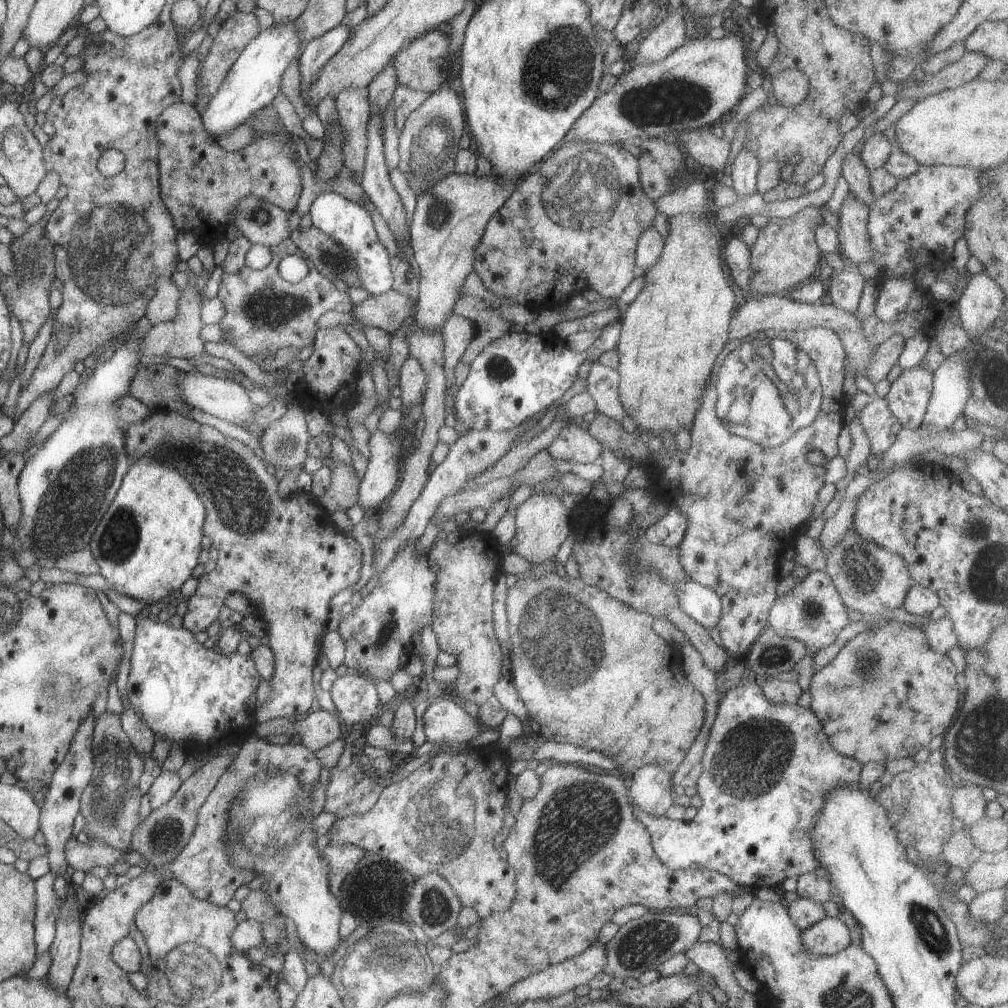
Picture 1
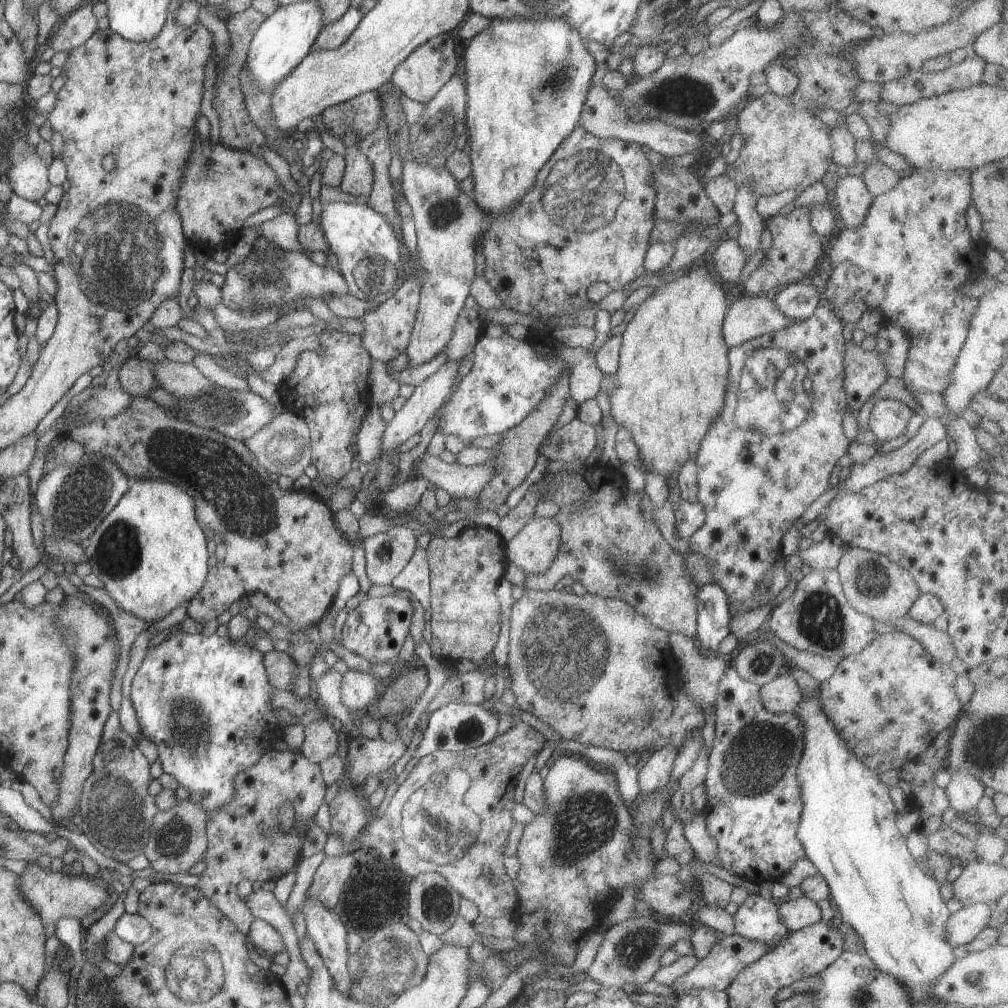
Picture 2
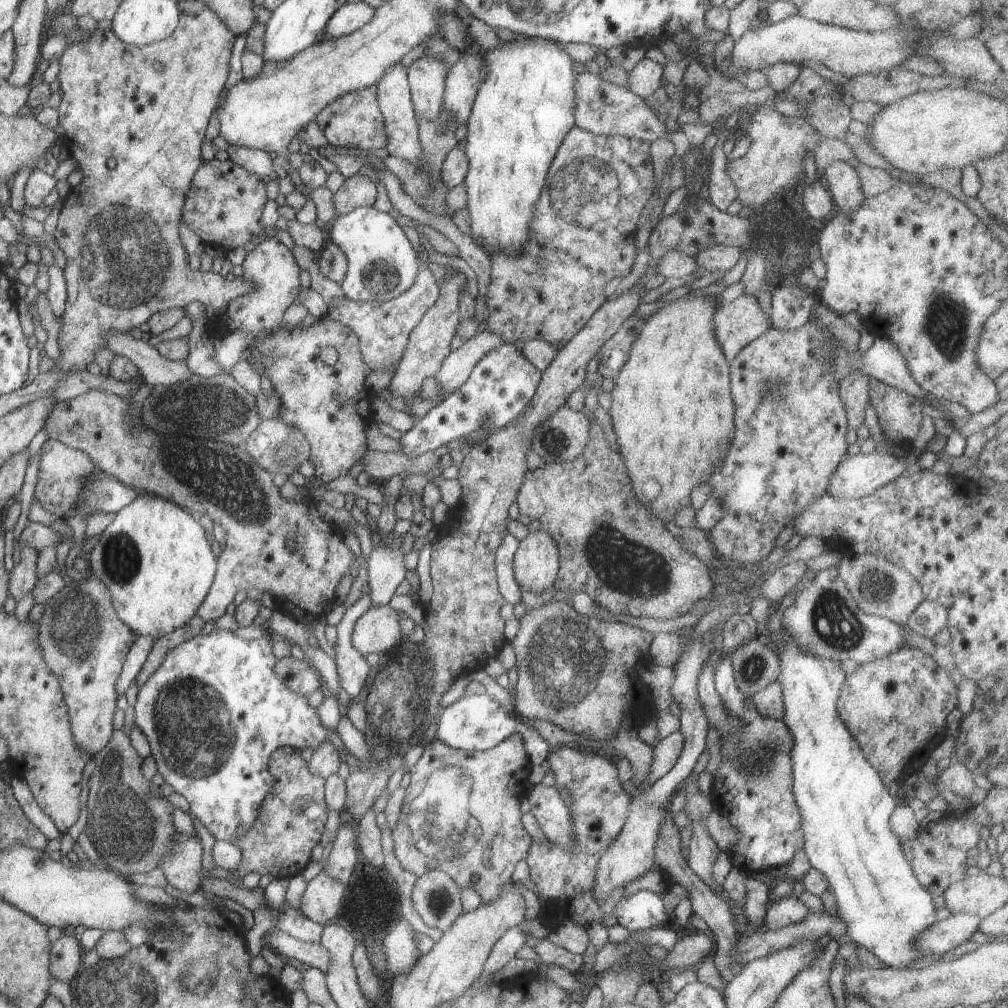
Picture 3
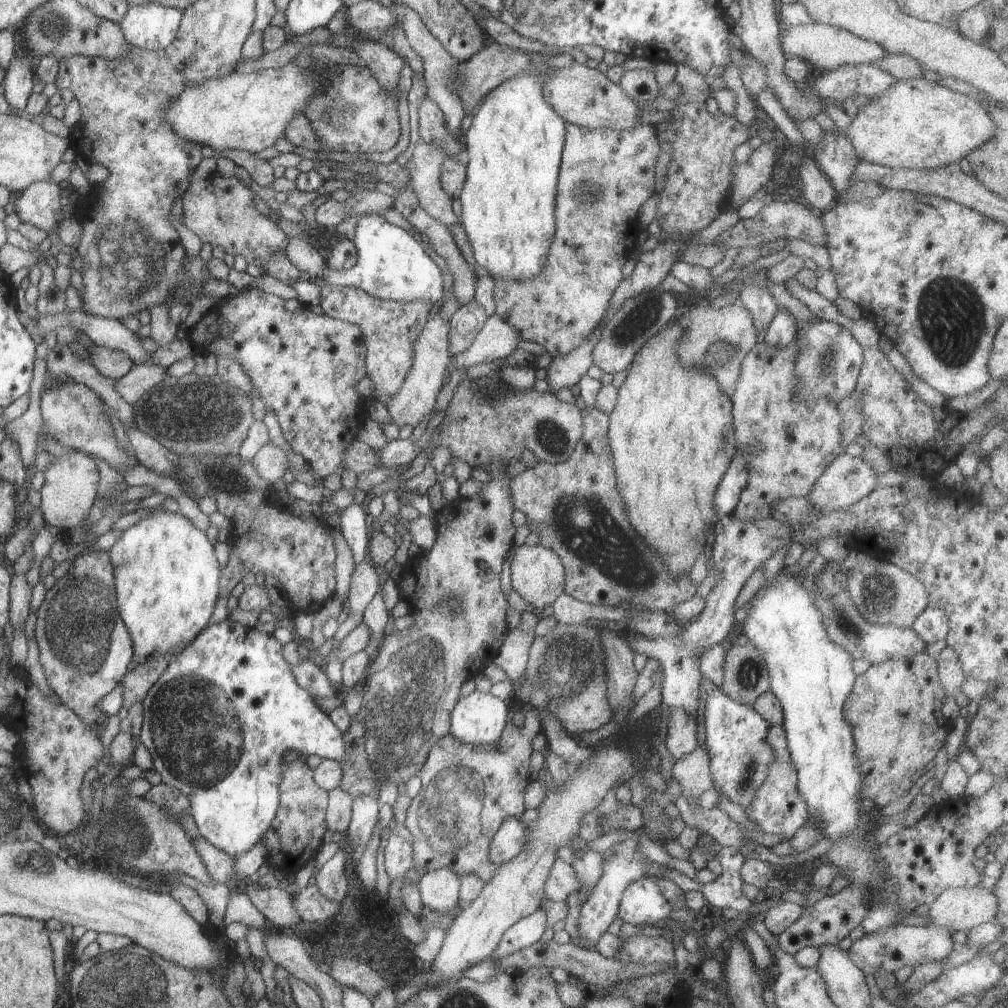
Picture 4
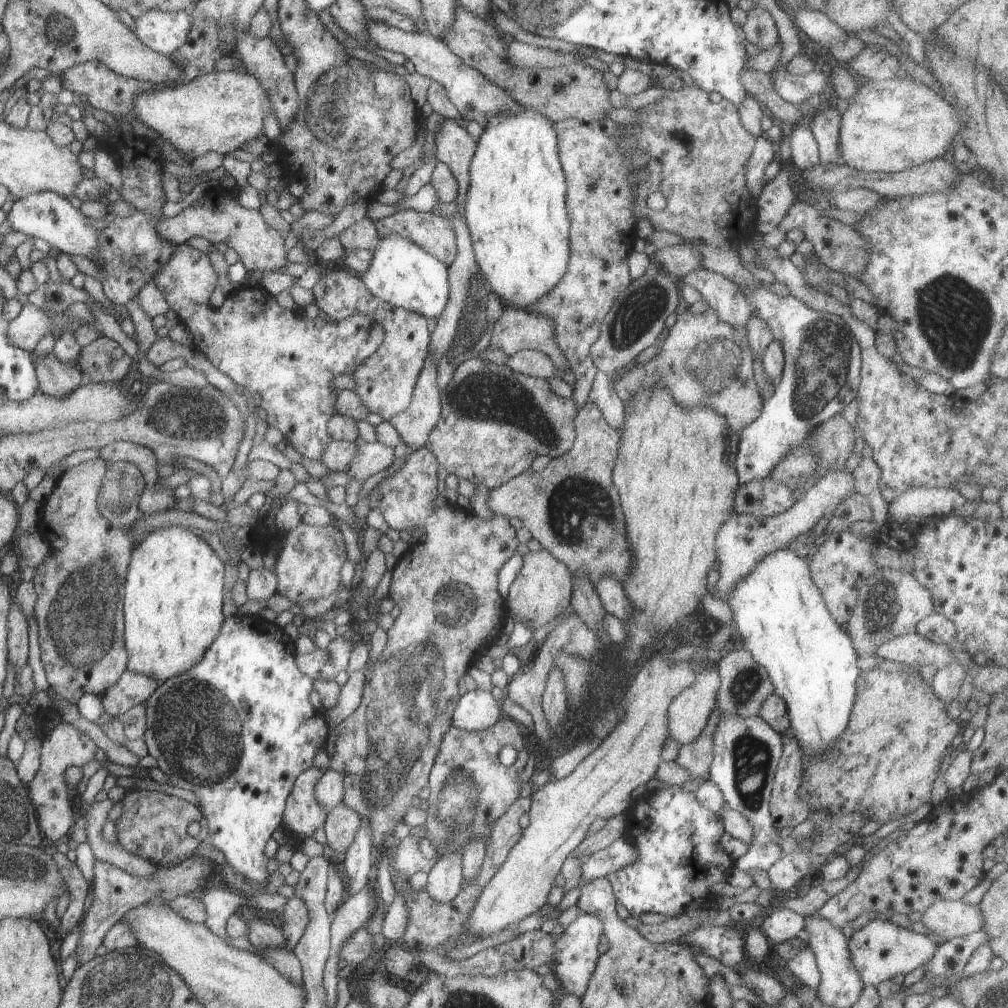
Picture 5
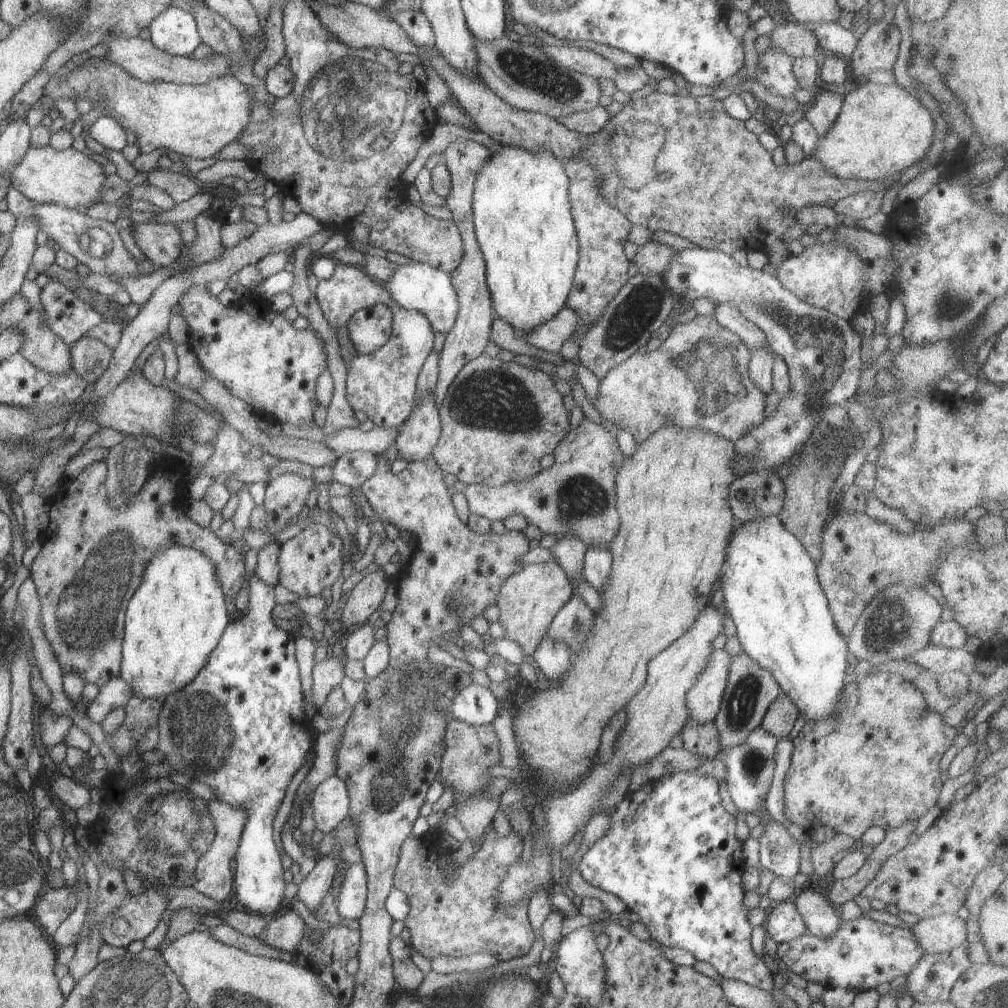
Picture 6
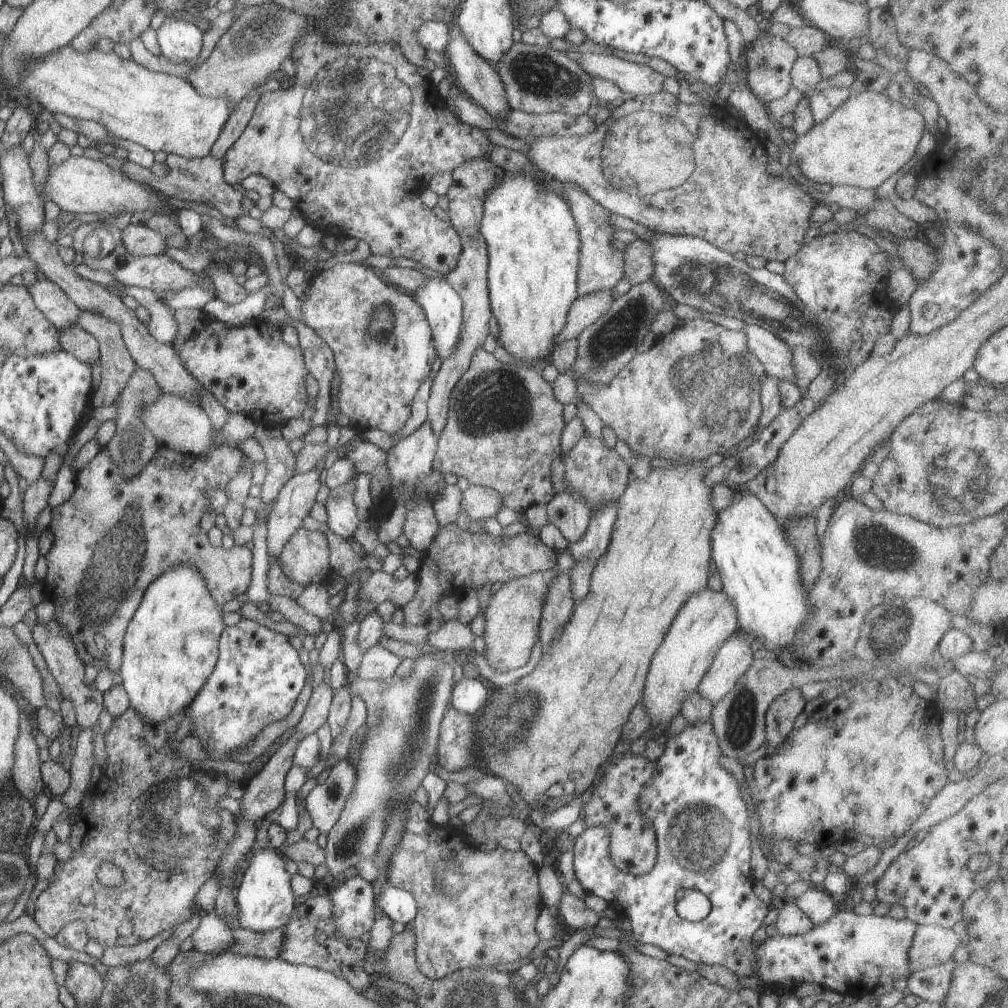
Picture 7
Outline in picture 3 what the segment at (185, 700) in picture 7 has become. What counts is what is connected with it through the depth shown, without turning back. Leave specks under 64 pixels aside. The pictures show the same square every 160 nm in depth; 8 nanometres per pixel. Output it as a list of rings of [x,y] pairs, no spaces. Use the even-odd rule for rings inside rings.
[[[138,493],[138,498],[116,512],[116,518],[100,534],[98,542],[90,551],[89,569],[92,576],[100,578],[113,598],[113,607],[130,630],[139,636],[152,636],[154,641],[160,636],[181,629],[193,619],[201,609],[202,602],[212,589],[216,572],[216,556],[206,540],[204,528],[190,518],[182,508],[174,508],[172,500],[159,495]]]

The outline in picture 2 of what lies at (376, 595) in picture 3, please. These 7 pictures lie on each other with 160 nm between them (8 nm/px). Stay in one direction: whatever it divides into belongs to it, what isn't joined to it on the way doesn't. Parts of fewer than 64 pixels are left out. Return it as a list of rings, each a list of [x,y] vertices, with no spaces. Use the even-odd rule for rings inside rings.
[[[400,525],[362,540],[366,551],[366,572],[372,585],[391,585],[414,556],[417,536],[415,530]]]

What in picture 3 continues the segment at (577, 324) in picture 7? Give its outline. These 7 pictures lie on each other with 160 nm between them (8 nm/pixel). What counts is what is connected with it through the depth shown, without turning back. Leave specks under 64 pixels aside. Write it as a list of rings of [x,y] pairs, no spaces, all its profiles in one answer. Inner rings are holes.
[[[486,329],[472,339],[468,339],[458,350],[448,354],[435,377],[437,384],[441,386],[437,399],[440,400],[445,394],[450,395],[462,386],[470,377],[478,360],[486,356],[486,352],[498,348],[503,343],[498,334],[492,334]]]

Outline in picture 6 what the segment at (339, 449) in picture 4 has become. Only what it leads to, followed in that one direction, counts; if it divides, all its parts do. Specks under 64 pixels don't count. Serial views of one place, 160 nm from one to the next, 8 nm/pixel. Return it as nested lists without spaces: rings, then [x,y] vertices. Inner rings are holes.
[[[194,285],[180,299],[181,314],[189,326],[187,344],[196,355],[199,365],[208,377],[221,382],[232,396],[249,404],[255,411],[262,410],[272,414],[282,423],[289,422],[296,426],[304,425],[314,420],[313,410],[317,402],[316,383],[322,371],[326,368],[325,354],[322,344],[310,328],[297,330],[288,322],[282,313],[272,310],[256,310],[256,306],[246,304],[246,332],[244,332],[244,304],[237,302],[228,305],[218,298],[217,294],[209,293],[208,285]],[[378,303],[356,310],[348,320],[349,338],[358,353],[378,350],[392,334],[393,314],[388,305]]]

